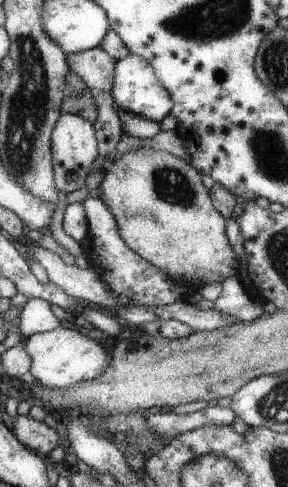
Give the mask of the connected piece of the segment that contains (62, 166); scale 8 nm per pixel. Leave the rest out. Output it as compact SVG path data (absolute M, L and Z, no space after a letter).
M60 113L51 134L51 155L55 167L55 185L63 193L72 193L85 185L97 155L99 145L95 137L94 124L80 115Z

